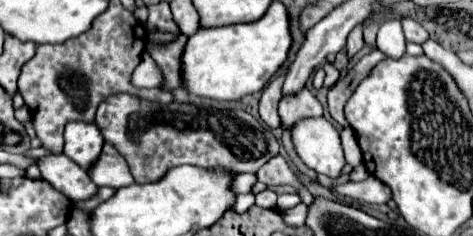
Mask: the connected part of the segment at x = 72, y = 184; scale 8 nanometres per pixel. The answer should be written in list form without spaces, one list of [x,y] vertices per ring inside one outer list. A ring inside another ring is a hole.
[[[46,154],[38,158],[38,168],[42,178],[70,200],[86,200],[98,190],[90,176],[64,154]]]

